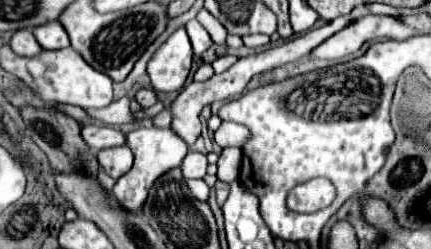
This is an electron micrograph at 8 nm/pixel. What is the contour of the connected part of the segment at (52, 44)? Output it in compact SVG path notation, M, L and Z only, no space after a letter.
M57 20L51 24L43 24L43 26L35 28L33 36L37 38L37 42L43 50L61 50L61 48L69 46L69 36Z

